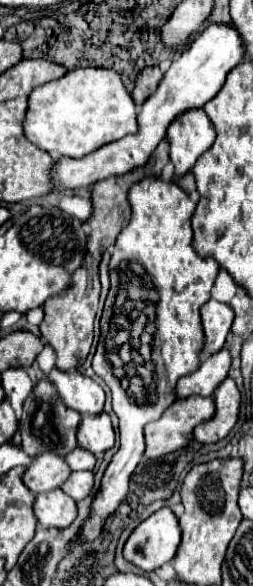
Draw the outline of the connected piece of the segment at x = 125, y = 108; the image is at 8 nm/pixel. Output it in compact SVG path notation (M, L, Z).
M74 69L62 79L36 87L28 99L26 137L52 157L84 157L98 147L138 131L136 105L120 75L112 69Z

